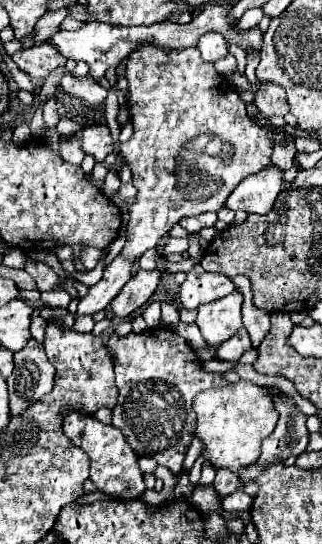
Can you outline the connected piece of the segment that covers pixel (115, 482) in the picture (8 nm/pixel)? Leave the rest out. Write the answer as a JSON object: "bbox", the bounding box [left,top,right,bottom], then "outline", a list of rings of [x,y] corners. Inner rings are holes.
{"bbox":[64,412,146,500],"outline":[[[72,412],[64,420],[64,434],[88,454],[92,482],[96,484],[98,490],[102,490],[102,492],[106,492],[106,494],[110,494],[112,498],[118,498],[118,500],[142,498],[146,484],[144,484],[142,472],[138,468],[138,456],[126,444],[124,436],[118,428],[106,426],[92,416],[82,416],[78,412]]]}

